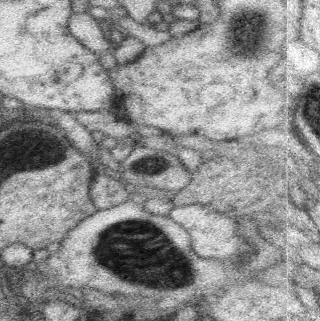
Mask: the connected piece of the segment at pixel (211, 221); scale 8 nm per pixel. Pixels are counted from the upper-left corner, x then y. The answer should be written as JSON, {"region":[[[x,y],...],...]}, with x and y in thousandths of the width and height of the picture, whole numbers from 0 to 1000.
{"region":[[[588,636],[541,642],[522,667],[531,685],[547,688],[594,726],[594,776],[619,801],[644,807],[700,807],[713,794],[738,794],[750,769],[750,738],[731,732],[709,670],[678,660],[644,636]]]}

